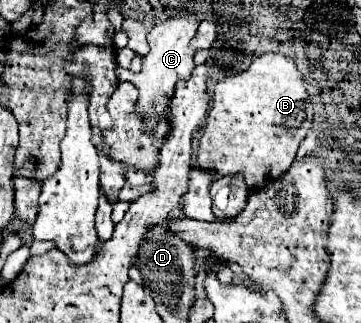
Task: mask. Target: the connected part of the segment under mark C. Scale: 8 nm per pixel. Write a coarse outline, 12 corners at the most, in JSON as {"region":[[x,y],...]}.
{"region":[[194,16],[148,32],[142,70],[116,67],[140,90],[146,134],[166,114],[176,82],[194,70]]}

